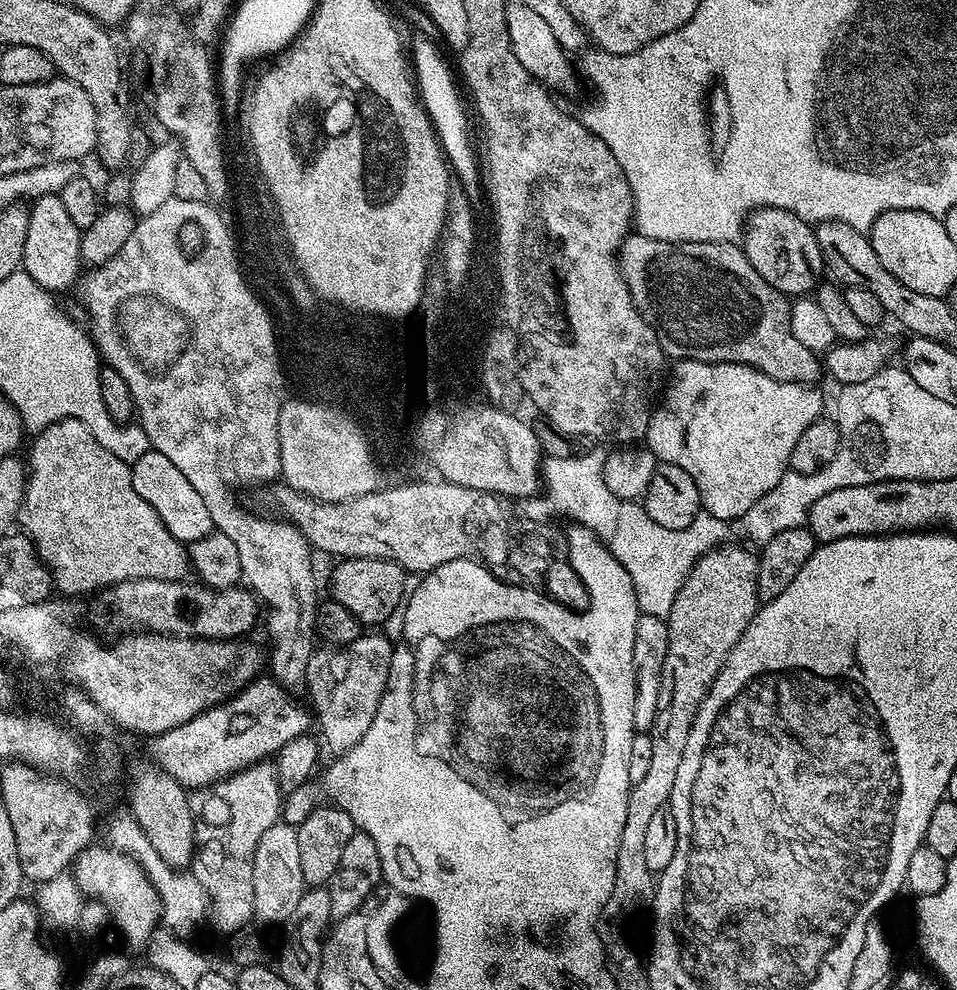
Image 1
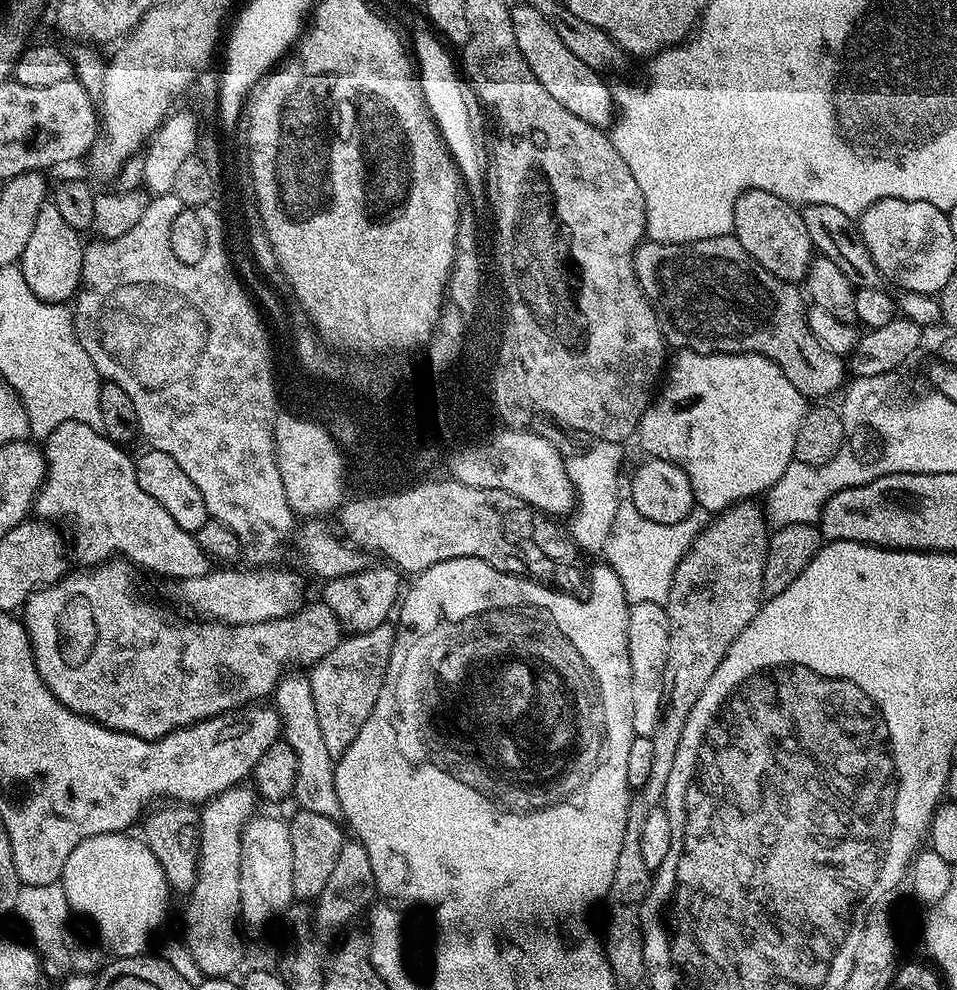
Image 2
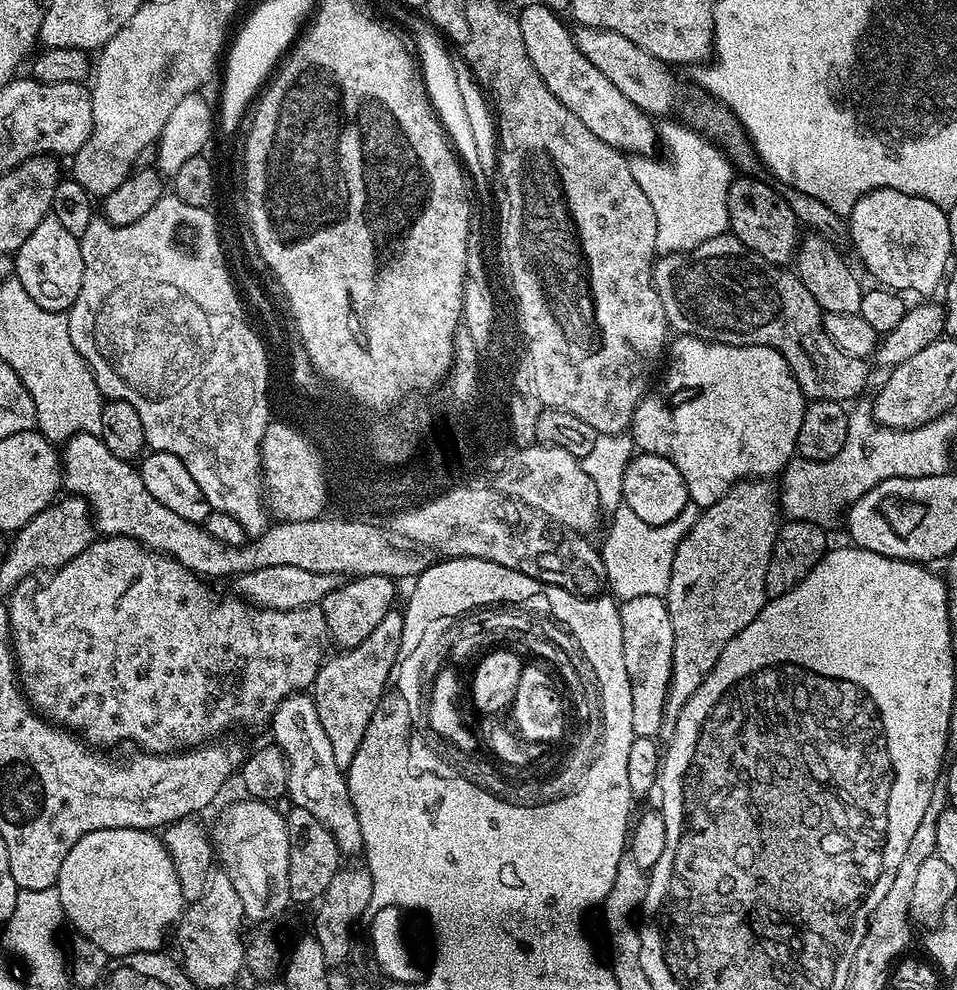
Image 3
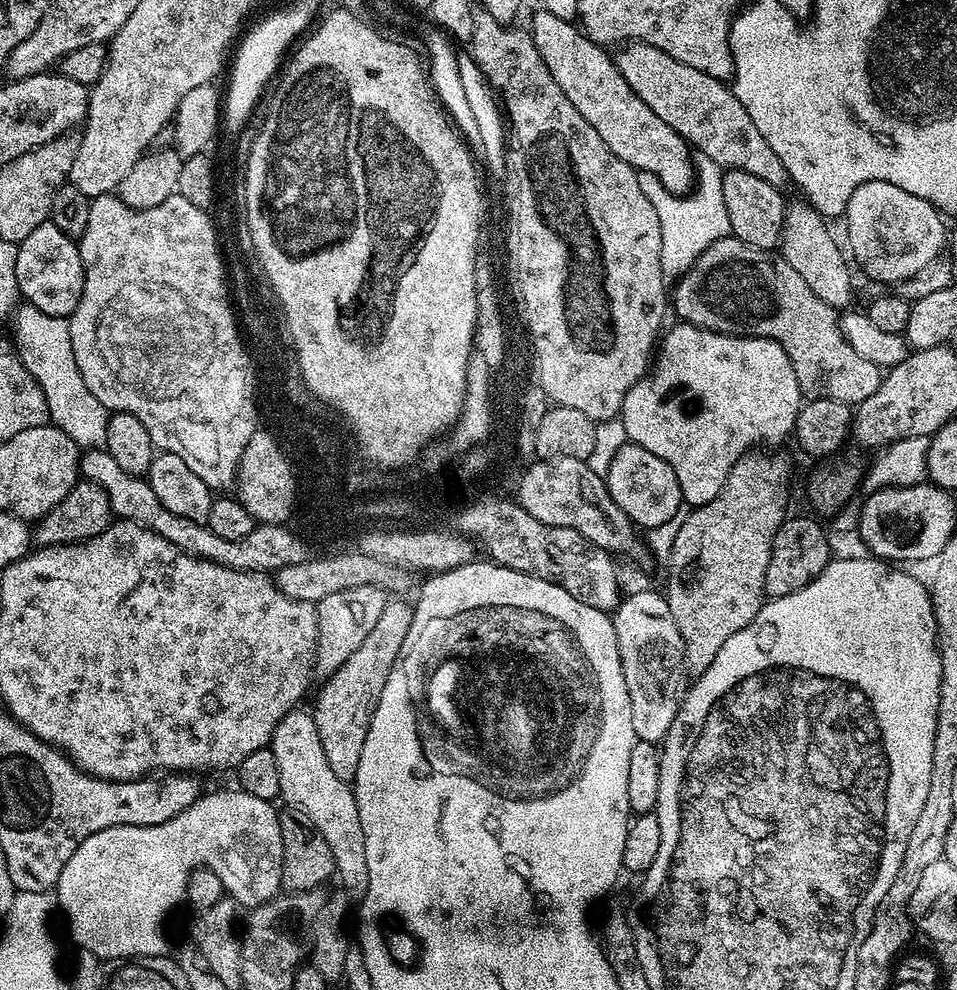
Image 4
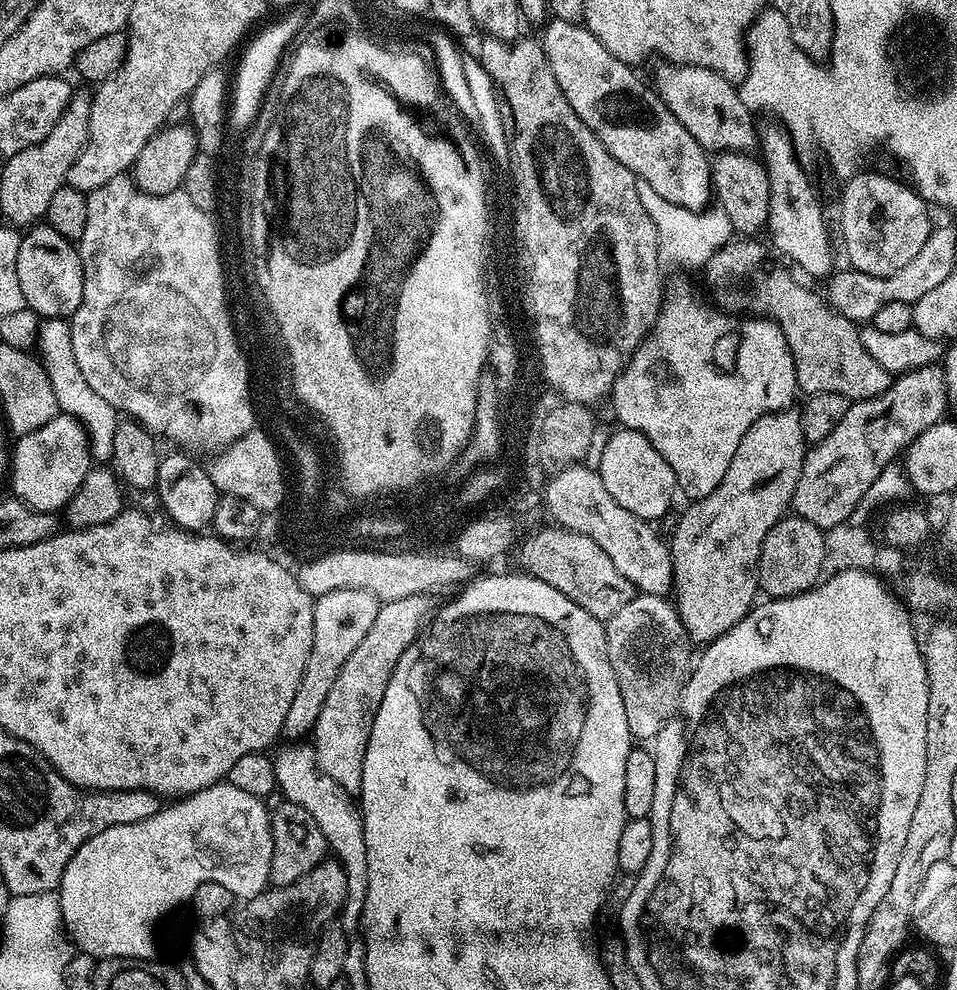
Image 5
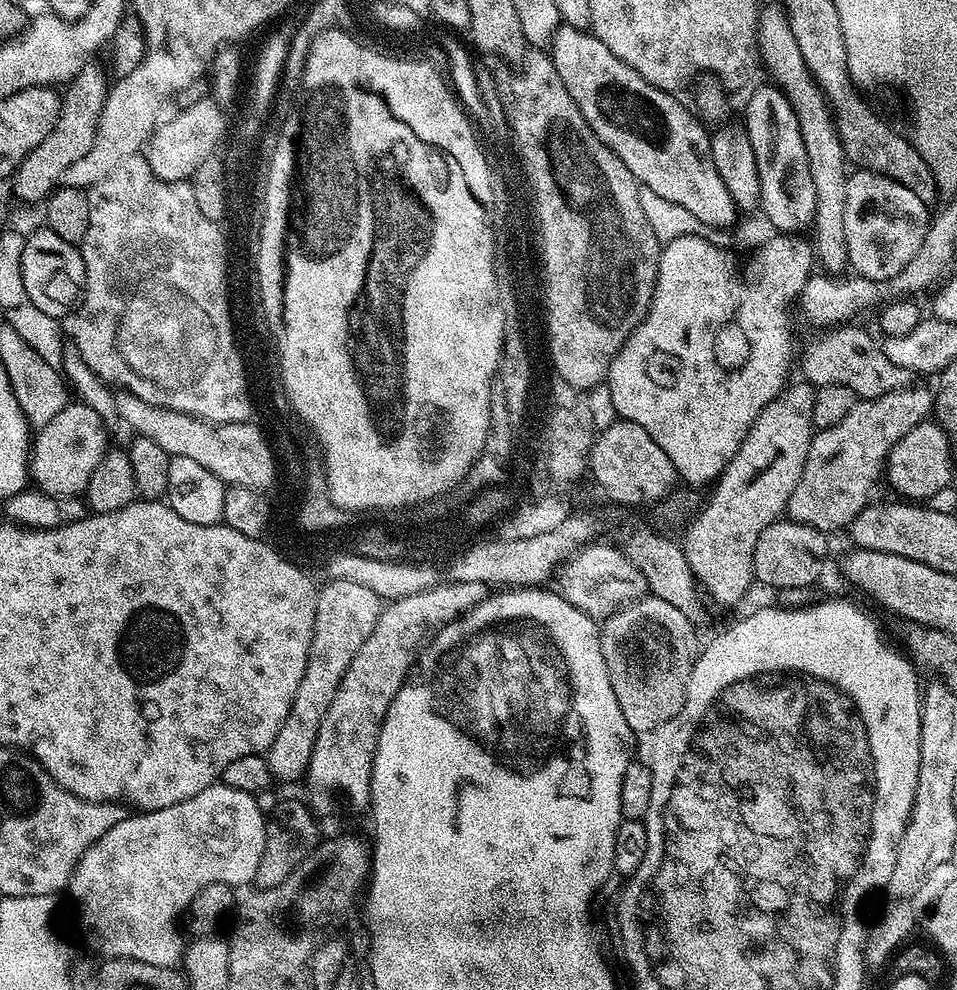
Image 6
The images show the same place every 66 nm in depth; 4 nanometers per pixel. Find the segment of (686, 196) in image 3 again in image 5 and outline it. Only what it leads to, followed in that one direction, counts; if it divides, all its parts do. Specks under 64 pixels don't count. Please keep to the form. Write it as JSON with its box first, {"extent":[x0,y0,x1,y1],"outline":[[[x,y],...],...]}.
{"extent":[637,180,734,269],"outline":[[[637,180],[638,198],[642,198],[642,207],[650,214],[650,222],[654,222],[654,230],[658,230],[659,267],[699,269],[708,263],[712,254],[723,244],[733,239],[734,233],[726,214],[718,206],[709,206],[702,212],[691,212],[682,206],[674,206],[662,198],[644,180]]]}

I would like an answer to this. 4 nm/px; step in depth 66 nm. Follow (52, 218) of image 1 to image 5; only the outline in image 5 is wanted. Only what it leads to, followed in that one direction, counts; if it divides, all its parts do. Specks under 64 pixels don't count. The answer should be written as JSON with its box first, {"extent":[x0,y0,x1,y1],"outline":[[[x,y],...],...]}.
{"extent":[18,222,84,318],"outline":[[[40,222],[23,233],[18,252],[18,279],[27,307],[40,318],[70,318],[82,302],[84,271],[80,253],[73,241],[62,238],[58,230]]]}

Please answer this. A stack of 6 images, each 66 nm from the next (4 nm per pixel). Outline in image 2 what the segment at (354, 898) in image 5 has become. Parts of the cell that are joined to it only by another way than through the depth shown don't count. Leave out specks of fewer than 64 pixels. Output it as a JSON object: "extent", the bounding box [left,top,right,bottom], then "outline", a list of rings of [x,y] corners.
{"extent":[272,670,343,819],"outline":[[[298,670],[285,673],[276,684],[272,702],[280,716],[283,739],[298,754],[298,771],[293,799],[300,808],[310,810],[311,813],[339,819],[343,812],[341,802],[338,800],[337,786],[334,784],[336,760],[327,749],[326,742],[323,741],[322,728],[319,725],[318,712],[315,709],[308,676]]]}

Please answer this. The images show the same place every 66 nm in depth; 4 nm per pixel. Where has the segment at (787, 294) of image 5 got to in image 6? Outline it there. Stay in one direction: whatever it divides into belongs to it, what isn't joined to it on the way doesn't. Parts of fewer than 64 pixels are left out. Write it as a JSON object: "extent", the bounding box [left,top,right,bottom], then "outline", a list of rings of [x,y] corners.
{"extent":[798,326,913,400],"outline":[[[832,326],[827,330],[821,331],[804,348],[804,353],[799,353],[798,368],[804,371],[803,379],[816,388],[826,386],[846,386],[854,390],[858,398],[872,400],[875,396],[897,392],[899,388],[907,388],[913,383],[913,373],[908,372],[902,366],[894,366],[890,358],[886,358],[883,347],[875,340],[864,328],[848,328],[852,326]]]}

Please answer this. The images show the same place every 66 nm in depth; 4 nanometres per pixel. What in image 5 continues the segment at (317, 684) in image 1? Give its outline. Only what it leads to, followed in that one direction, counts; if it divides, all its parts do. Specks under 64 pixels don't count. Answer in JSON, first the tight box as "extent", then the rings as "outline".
{"extent":[310,594,434,794],"outline":[[[414,594],[410,598],[394,598],[394,602],[381,603],[374,626],[370,626],[354,654],[342,662],[342,670],[338,670],[338,678],[334,678],[334,687],[330,689],[322,714],[318,714],[316,727],[310,733],[317,766],[351,794],[359,793],[362,786],[362,762],[366,758],[366,746],[378,706],[382,706],[382,694],[386,694],[386,686],[402,654],[417,643],[422,629],[429,623],[434,612],[432,600],[431,595]]]}

